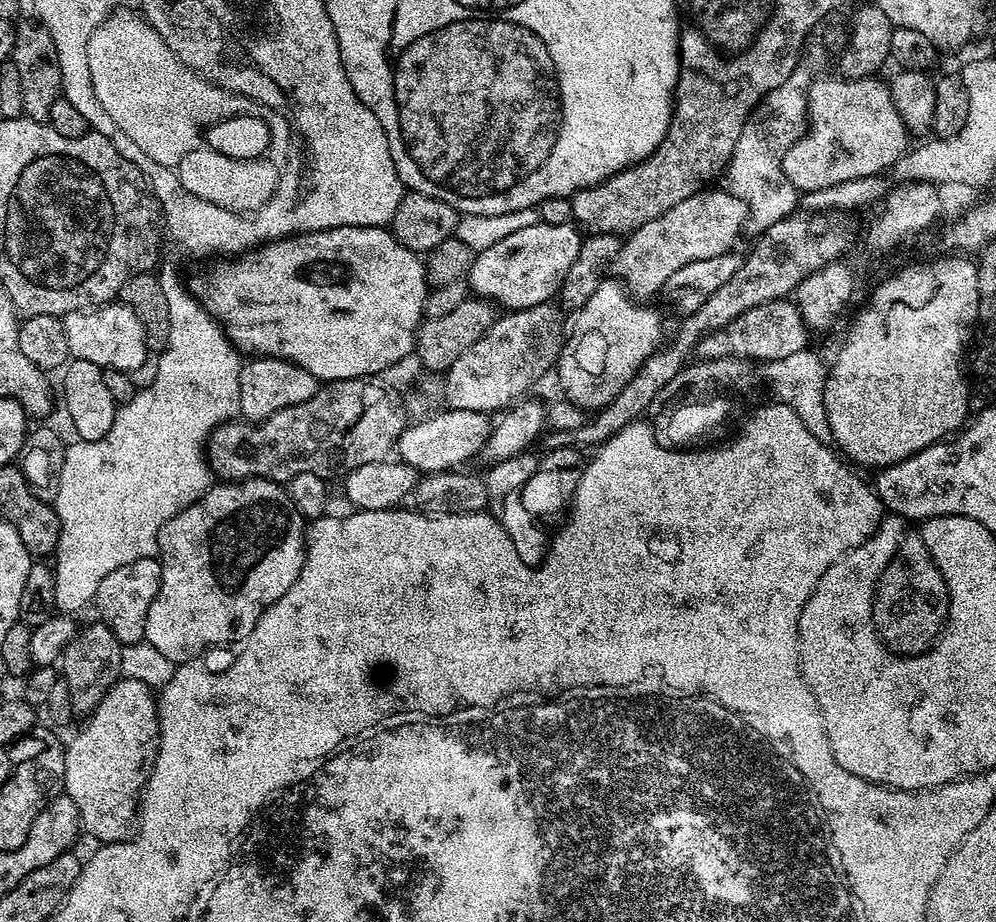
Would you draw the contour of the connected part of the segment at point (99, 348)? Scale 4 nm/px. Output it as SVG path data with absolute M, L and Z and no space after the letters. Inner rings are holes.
M109 302L82 312L68 312L62 319L68 351L73 357L94 362L102 369L117 368L132 374L135 373L135 368L142 367L144 359L150 356L142 322L138 314L134 314L134 310L130 310L125 304Z

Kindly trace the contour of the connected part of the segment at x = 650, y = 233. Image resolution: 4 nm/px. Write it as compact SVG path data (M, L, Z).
M701 190L686 198L686 202L678 202L678 206L670 206L666 214L654 218L654 222L646 222L646 226L637 228L623 241L620 247L619 259L632 260L632 288L630 292L637 301L644 302L656 291L663 289L667 285L670 274L682 270L690 262L698 262L702 258L714 258L727 252L733 251L737 246L736 239L740 236L744 224L749 223L748 207L742 198L738 198L727 190L721 192L708 192L712 190Z

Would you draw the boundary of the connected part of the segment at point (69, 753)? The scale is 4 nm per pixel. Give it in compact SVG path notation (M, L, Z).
M121 678L112 685L105 696L99 697L98 703L91 709L92 717L88 720L88 725L73 738L67 741L64 761L66 762L66 770L64 771L64 792L72 799L74 806L78 806L78 814L80 822L85 833L88 832L94 839L100 840L104 844L119 844L121 840L127 840L133 835L134 825L138 820L138 805L142 799L142 793L148 782L148 773L152 767L152 763L156 760L156 749L158 747L158 700L154 695L153 689L144 685L140 681L128 680Z

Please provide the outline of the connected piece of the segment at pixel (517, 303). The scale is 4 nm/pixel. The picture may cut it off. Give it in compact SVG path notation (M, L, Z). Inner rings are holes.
M541 222L526 226L526 230L518 230L510 234L510 238L502 238L502 242L488 244L475 253L466 277L467 287L471 291L473 288L479 299L495 302L504 310L549 303L559 293L566 274L570 274L570 266L574 266L574 258L578 258L581 243L581 229L572 222L564 225Z

